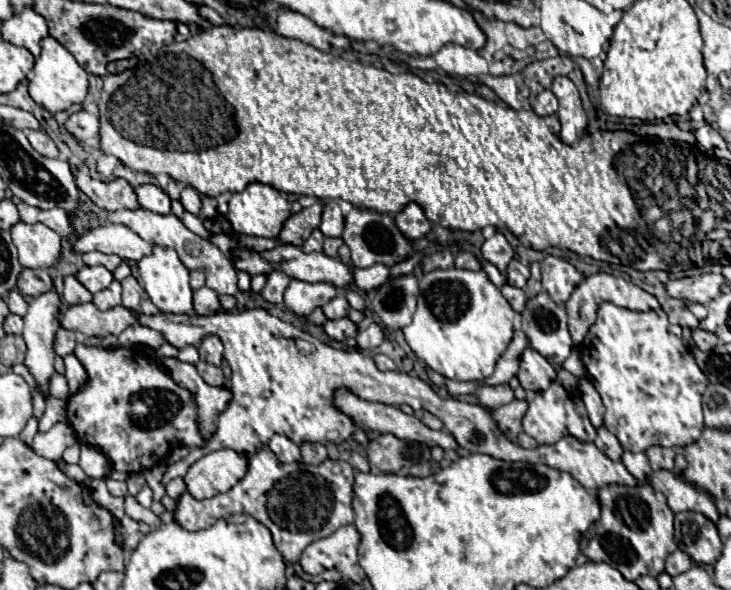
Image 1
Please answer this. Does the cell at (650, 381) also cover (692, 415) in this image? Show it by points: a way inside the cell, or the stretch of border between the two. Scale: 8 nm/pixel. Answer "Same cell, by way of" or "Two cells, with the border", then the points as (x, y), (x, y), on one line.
Same cell, by way of (668, 406)

